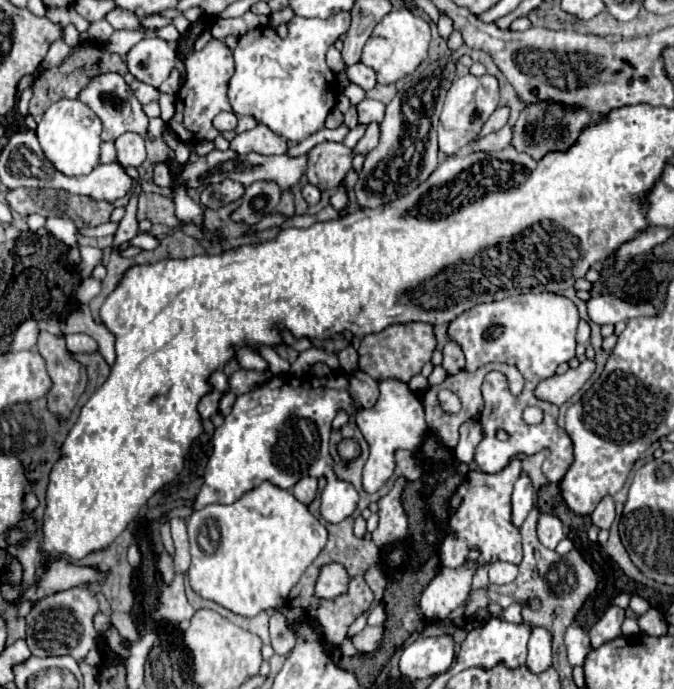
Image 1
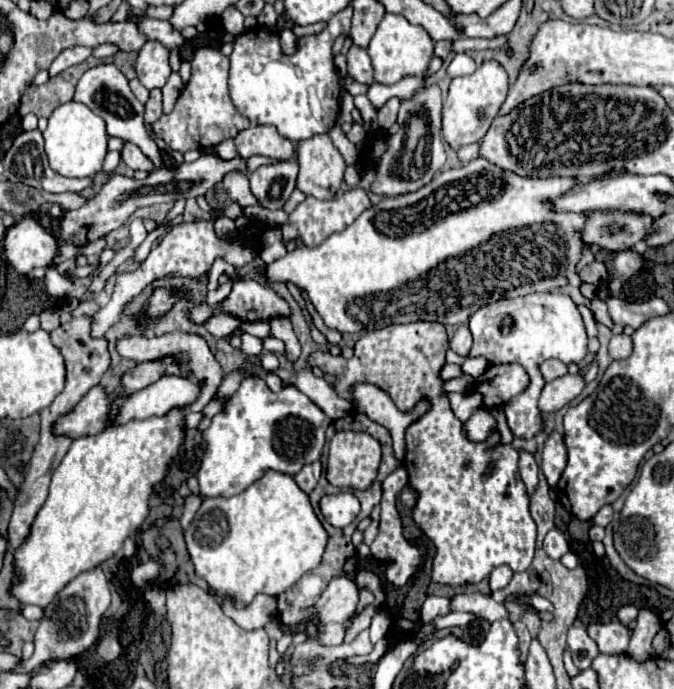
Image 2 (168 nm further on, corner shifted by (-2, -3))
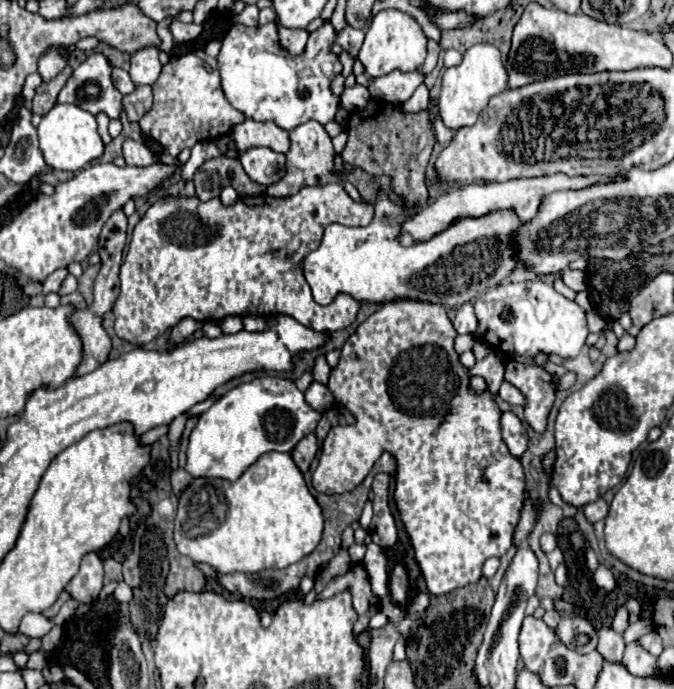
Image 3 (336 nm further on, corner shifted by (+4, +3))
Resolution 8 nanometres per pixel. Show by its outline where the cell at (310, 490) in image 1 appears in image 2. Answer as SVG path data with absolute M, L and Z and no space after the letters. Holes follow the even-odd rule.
M320 461L302 467L302 471L294 475L294 481L298 483L298 487L300 487L304 493L308 493L308 495L310 495L310 493L314 491L314 487L318 485L318 479L320 479Z

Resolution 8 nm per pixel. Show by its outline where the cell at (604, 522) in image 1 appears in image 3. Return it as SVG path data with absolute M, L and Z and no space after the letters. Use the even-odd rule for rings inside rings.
M596 499L588 505L584 505L584 517L590 521L590 523L596 523L600 519L604 519L608 515L608 503L604 499Z

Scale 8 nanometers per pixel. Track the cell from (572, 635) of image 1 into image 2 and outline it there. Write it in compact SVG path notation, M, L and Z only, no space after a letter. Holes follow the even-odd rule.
M572 625L568 629L568 649L570 649L574 665L578 669L588 669L592 659L598 655L596 643L588 637L588 633L582 625Z

